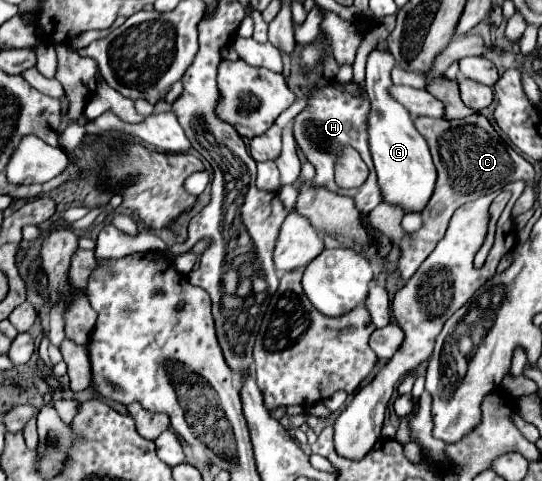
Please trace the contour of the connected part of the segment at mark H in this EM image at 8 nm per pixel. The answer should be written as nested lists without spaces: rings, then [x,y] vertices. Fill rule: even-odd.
[[[327,86],[327,88],[311,88],[309,90],[307,106],[293,120],[293,136],[295,136],[295,142],[301,148],[301,152],[305,154],[305,158],[315,166],[315,178],[311,180],[311,186],[315,186],[315,188],[319,186],[319,188],[327,188],[327,190],[337,192],[337,194],[351,196],[353,202],[355,202],[355,208],[361,214],[367,214],[377,204],[381,204],[381,194],[379,194],[377,176],[368,143],[369,134],[367,134],[367,128],[369,128],[369,110],[371,110],[371,102],[367,98],[353,98],[349,94],[339,92],[333,86]],[[347,146],[351,146],[351,148],[359,152],[362,159],[367,162],[370,171],[367,180],[365,180],[365,184],[359,186],[359,188],[355,188],[355,190],[343,190],[333,180],[335,162],[341,156],[343,148],[347,148]]]

